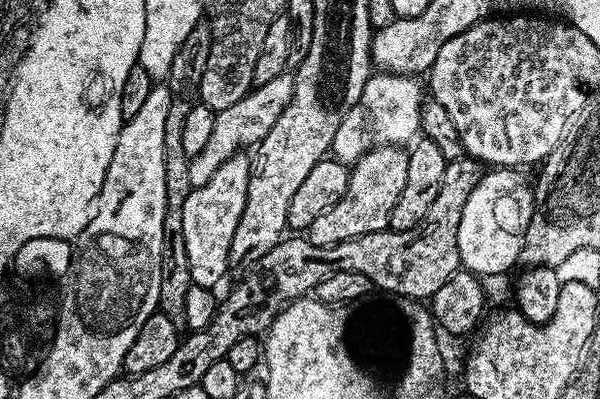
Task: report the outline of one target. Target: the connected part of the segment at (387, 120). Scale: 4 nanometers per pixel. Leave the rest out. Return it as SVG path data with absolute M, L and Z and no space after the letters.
M371 74L365 81L365 89L361 89L361 97L357 97L357 105L345 113L345 121L341 121L341 129L337 129L331 142L334 158L341 163L354 165L374 147L410 144L420 134L419 122L425 92L419 82L418 78L409 75Z

